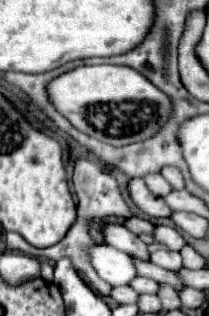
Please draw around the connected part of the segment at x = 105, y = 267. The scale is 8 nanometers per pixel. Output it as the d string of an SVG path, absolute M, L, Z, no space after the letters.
M110 245L94 247L90 251L90 257L92 257L92 265L98 271L98 275L104 281L108 281L112 287L130 285L130 281L138 275L132 257Z

